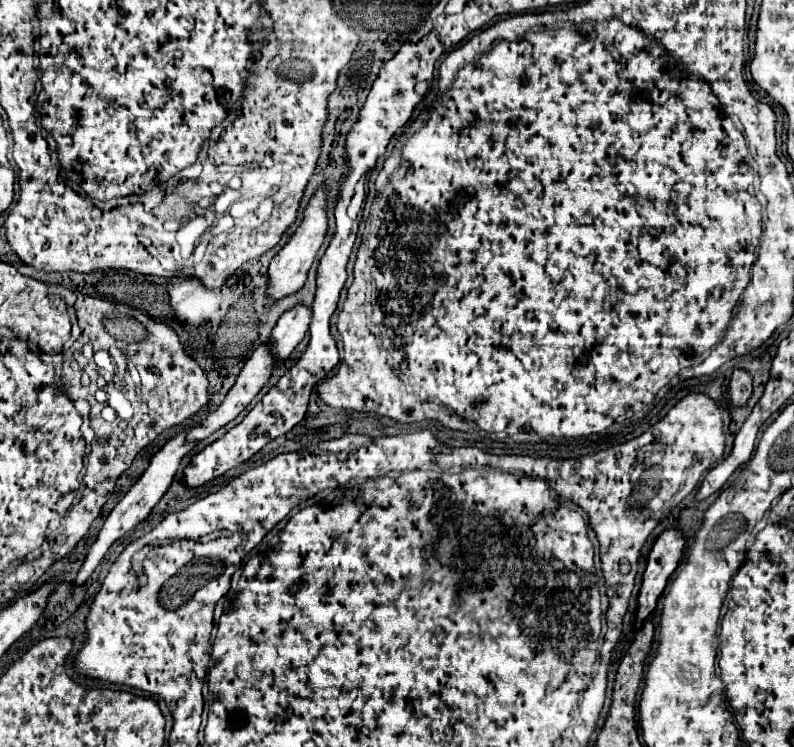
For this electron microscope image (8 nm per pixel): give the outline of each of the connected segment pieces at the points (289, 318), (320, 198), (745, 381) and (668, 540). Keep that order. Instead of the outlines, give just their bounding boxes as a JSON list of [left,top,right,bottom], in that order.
[[268,304,312,364],[266,188,328,304],[728,370,752,408],[634,530,684,628]]

